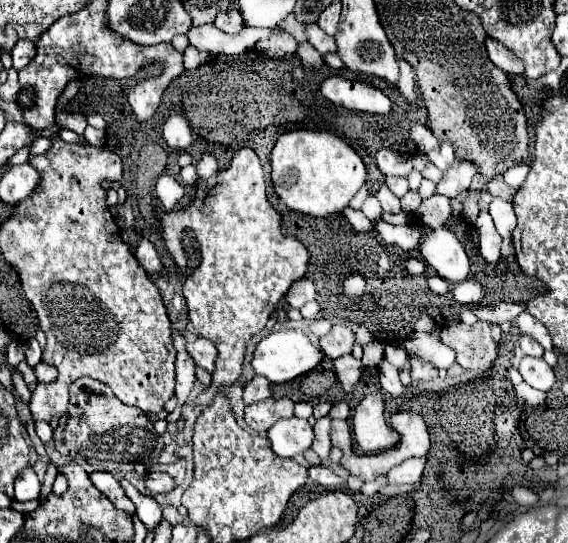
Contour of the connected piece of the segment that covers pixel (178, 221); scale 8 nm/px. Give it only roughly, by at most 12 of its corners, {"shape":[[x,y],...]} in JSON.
{"shape":[[248,147],[154,205],[188,317],[234,383],[308,269]]}

